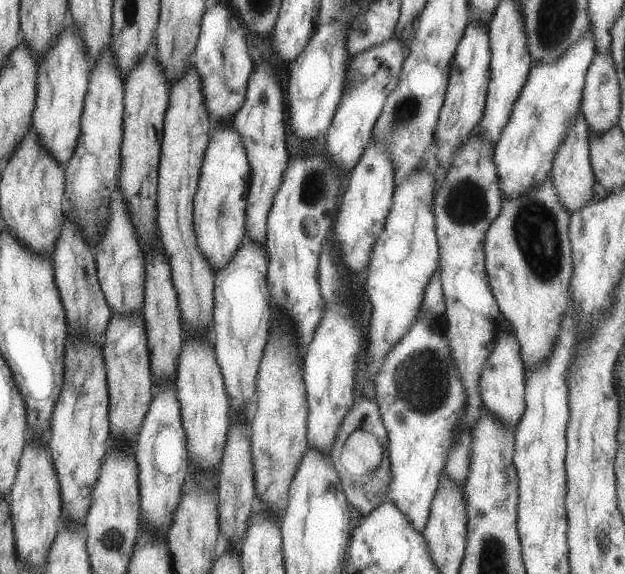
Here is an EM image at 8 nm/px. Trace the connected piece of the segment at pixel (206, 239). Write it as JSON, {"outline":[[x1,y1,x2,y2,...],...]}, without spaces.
{"outline":[[231,119,212,125,208,145,193,197,193,232,197,248,213,271,223,268,245,235,245,195,249,165,240,136,232,129]]}

